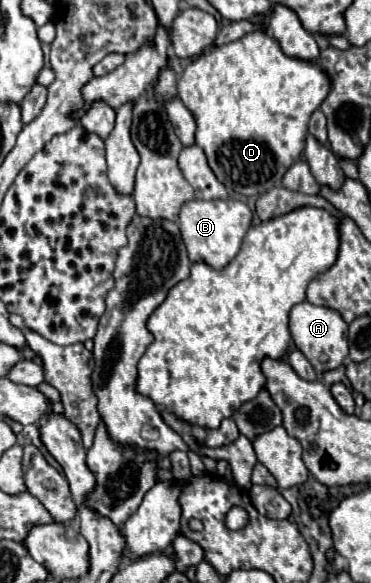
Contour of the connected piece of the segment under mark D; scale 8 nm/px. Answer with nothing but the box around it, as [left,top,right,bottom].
[177,31,329,197]

